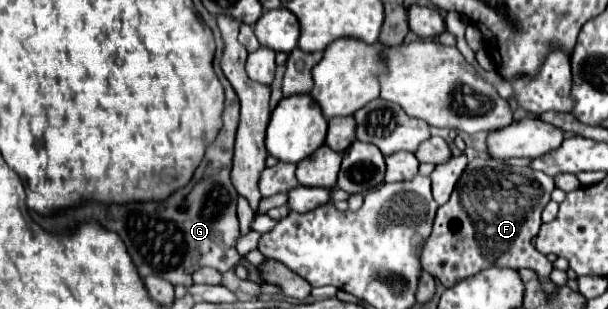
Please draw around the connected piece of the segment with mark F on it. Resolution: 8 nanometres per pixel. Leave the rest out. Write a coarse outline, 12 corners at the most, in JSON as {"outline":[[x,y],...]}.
{"outline":[[472,159],[434,219],[422,267],[454,287],[534,249],[554,179]]}

